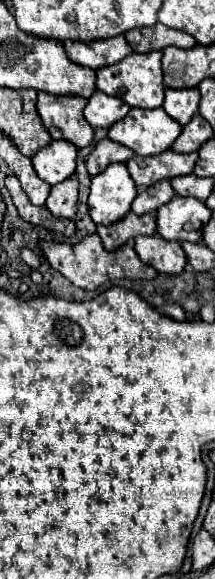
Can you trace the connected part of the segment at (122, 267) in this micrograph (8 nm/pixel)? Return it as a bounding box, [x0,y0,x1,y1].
[40,233,156,289]

